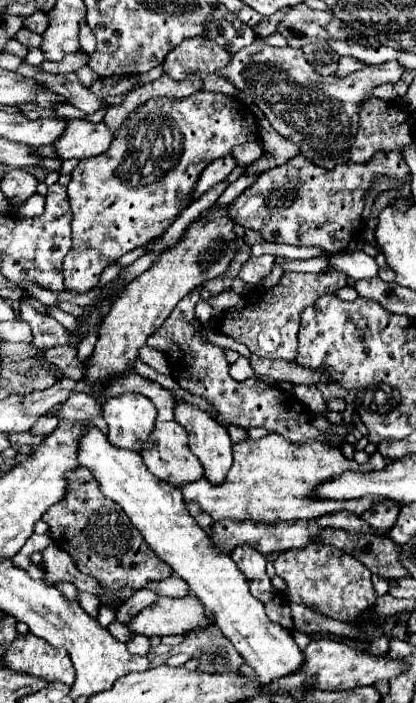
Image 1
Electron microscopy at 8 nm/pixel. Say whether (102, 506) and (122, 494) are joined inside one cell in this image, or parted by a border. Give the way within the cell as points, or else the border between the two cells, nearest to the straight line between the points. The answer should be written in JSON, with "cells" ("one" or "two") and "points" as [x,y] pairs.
{"cells":"two","points":[[88,469],[96,478],[100,491],[106,497],[112,499],[113,502],[120,505],[121,510],[124,510],[132,525],[139,531]]}

